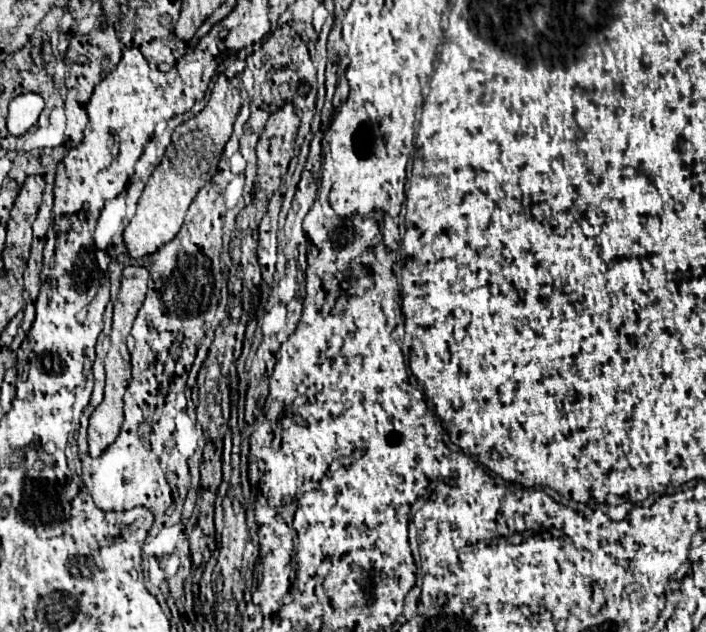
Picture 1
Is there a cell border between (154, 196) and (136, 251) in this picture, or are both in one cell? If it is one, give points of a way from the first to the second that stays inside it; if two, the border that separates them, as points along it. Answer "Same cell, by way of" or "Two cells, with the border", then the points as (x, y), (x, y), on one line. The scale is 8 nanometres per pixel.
Same cell, by way of (142, 224)

